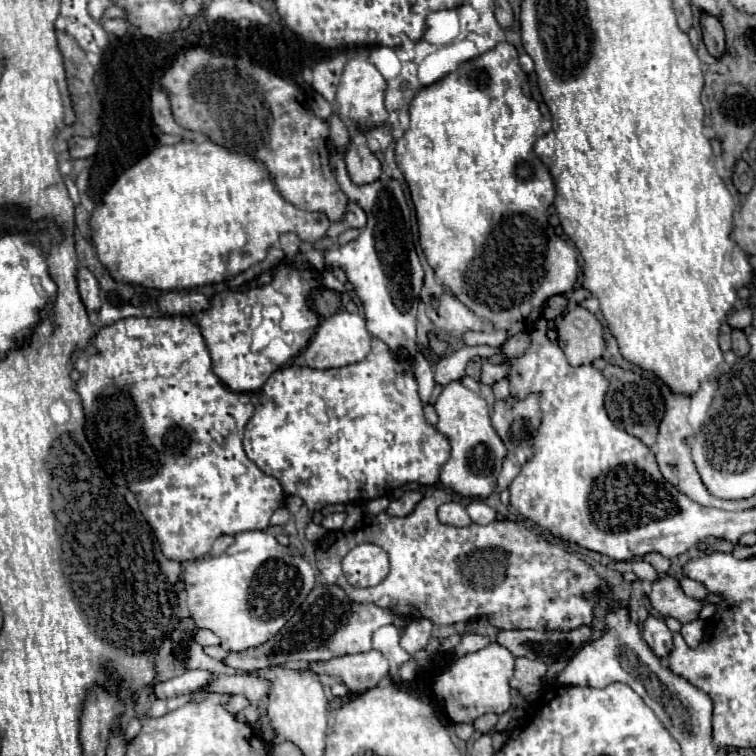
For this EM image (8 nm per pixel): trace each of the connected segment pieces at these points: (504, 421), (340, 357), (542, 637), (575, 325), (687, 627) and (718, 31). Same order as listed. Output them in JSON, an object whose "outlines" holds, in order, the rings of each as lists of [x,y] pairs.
{"outlines":[[[[534,392],[534,394],[528,394],[524,400],[518,400],[514,396],[508,396],[506,400],[496,400],[494,402],[494,412],[492,412],[492,426],[494,430],[498,432],[498,436],[502,438],[502,442],[506,444],[508,448],[508,454],[504,458],[504,464],[502,464],[502,472],[498,476],[498,488],[508,488],[508,484],[514,480],[514,476],[518,476],[522,464],[528,460],[528,454],[530,454],[530,448],[534,448],[534,434],[540,426],[540,420],[542,420],[542,410],[538,406],[538,398],[540,394]]],[[[340,310],[320,322],[314,338],[310,340],[310,344],[302,356],[304,356],[308,368],[328,370],[328,368],[340,368],[340,366],[360,362],[366,358],[368,352],[370,352],[370,332],[366,328],[364,318],[360,314],[350,314],[346,310]]],[[[590,628],[574,632],[538,632],[538,630],[500,630],[496,642],[510,648],[514,656],[536,658],[546,664],[570,660],[584,642],[590,640]]],[[[576,306],[564,314],[562,324],[558,326],[558,344],[570,366],[592,364],[604,352],[602,326],[588,310]]],[[[698,618],[698,620],[692,620],[692,622],[686,622],[684,626],[682,626],[682,630],[680,630],[680,634],[684,636],[684,640],[686,640],[686,644],[688,646],[698,646],[700,644],[700,640],[702,640],[702,636],[704,636],[704,620],[702,618]]],[[[702,12],[700,26],[702,26],[702,38],[704,38],[708,52],[716,58],[722,56],[722,52],[724,52],[724,30],[722,30],[720,20],[708,12]]]]}

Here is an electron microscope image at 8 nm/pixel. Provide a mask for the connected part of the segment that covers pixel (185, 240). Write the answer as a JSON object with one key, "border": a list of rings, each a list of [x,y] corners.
{"border":[[[204,140],[200,144],[196,142],[180,142],[174,146],[158,146],[154,152],[150,152],[148,156],[144,156],[140,162],[136,162],[134,166],[130,166],[128,170],[124,170],[118,176],[103,194],[101,200],[95,204],[94,212],[90,216],[90,228],[92,228],[92,242],[96,246],[96,254],[98,260],[102,262],[102,266],[110,272],[110,276],[116,282],[124,282],[124,284],[136,284],[136,286],[144,286],[144,288],[160,288],[160,290],[186,290],[186,288],[198,288],[198,286],[206,286],[206,284],[222,284],[242,272],[246,272],[248,268],[252,268],[254,264],[262,262],[266,258],[268,248],[278,240],[280,234],[284,232],[296,232],[300,236],[300,240],[304,242],[316,242],[320,240],[326,230],[330,226],[330,220],[326,218],[326,214],[320,212],[306,212],[300,210],[296,206],[292,206],[290,202],[286,202],[278,190],[274,188],[272,178],[266,174],[264,166],[248,156],[240,156],[234,154],[210,140]]]}

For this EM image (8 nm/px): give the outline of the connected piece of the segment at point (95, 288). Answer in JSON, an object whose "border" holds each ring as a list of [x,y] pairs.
{"border":[[[86,268],[78,270],[78,292],[80,292],[80,298],[88,312],[100,310],[100,296],[98,296],[100,286],[98,286],[98,280],[94,278],[94,274]]]}

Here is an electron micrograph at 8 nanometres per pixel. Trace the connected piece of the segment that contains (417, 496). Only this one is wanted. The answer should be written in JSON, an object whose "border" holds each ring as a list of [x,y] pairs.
{"border":[[[414,490],[412,492],[406,492],[400,500],[392,500],[386,512],[390,516],[408,516],[420,500],[422,500],[422,494],[420,492],[414,492]]]}

